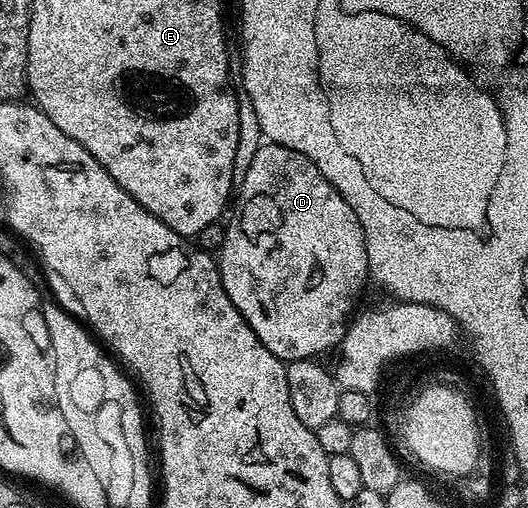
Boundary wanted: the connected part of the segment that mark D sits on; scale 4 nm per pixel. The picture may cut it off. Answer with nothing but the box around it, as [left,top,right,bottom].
[219,142,370,362]

